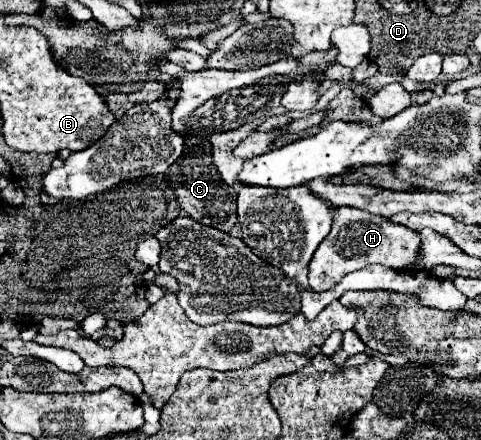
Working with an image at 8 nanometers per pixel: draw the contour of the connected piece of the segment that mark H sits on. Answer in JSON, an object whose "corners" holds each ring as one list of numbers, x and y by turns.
{"corners":[[338,207,330,235,318,245,310,261,310,273,308,273,310,289,328,291,346,273,364,269,366,265,372,263,380,263,392,269,406,269,406,265,416,261,418,245,420,245,420,235,408,227,396,225,390,219,376,217,368,211,360,211,354,207]]}

